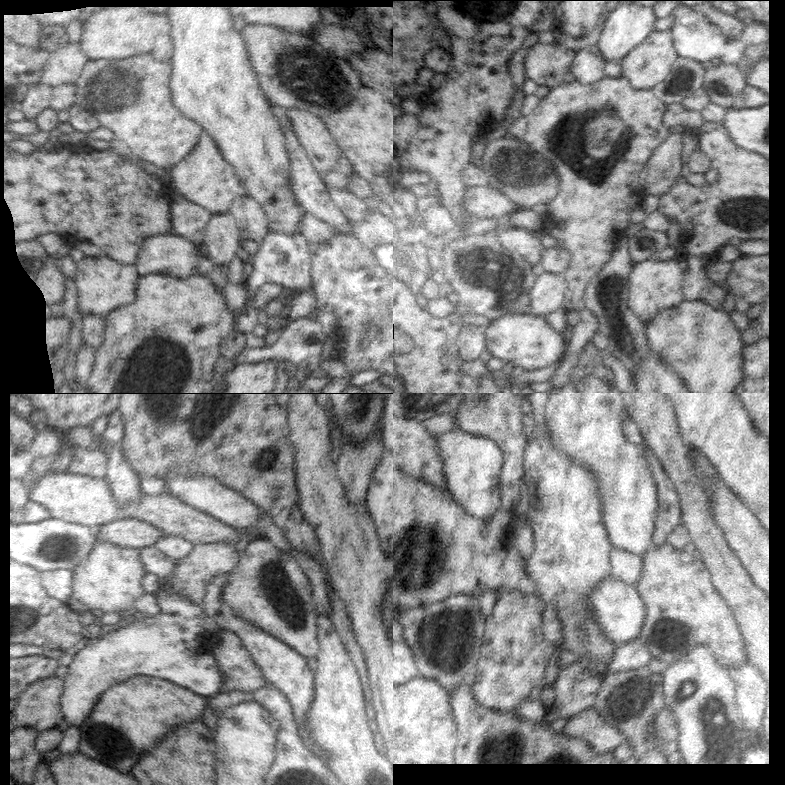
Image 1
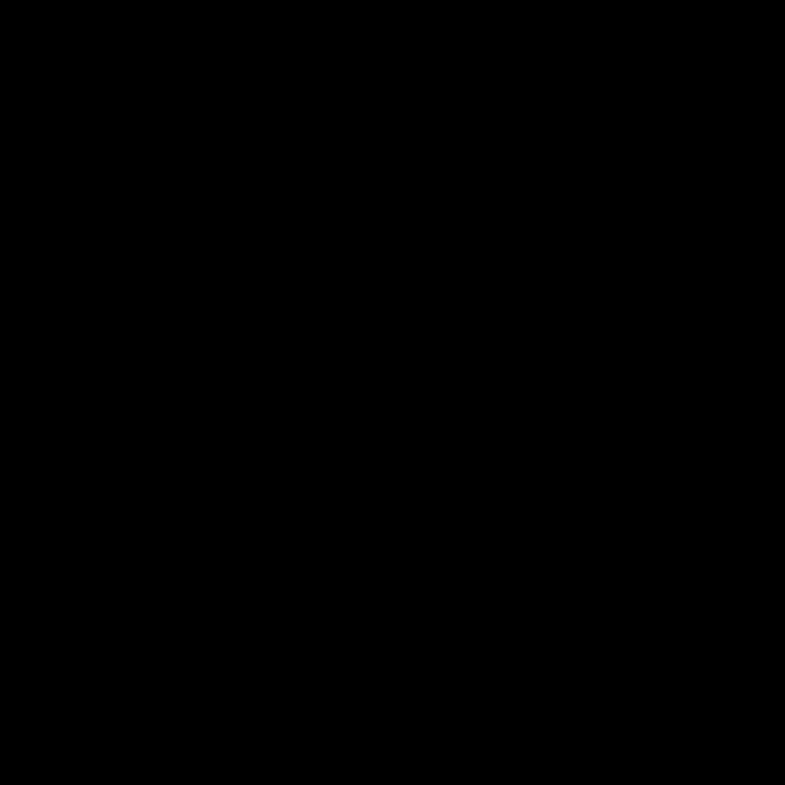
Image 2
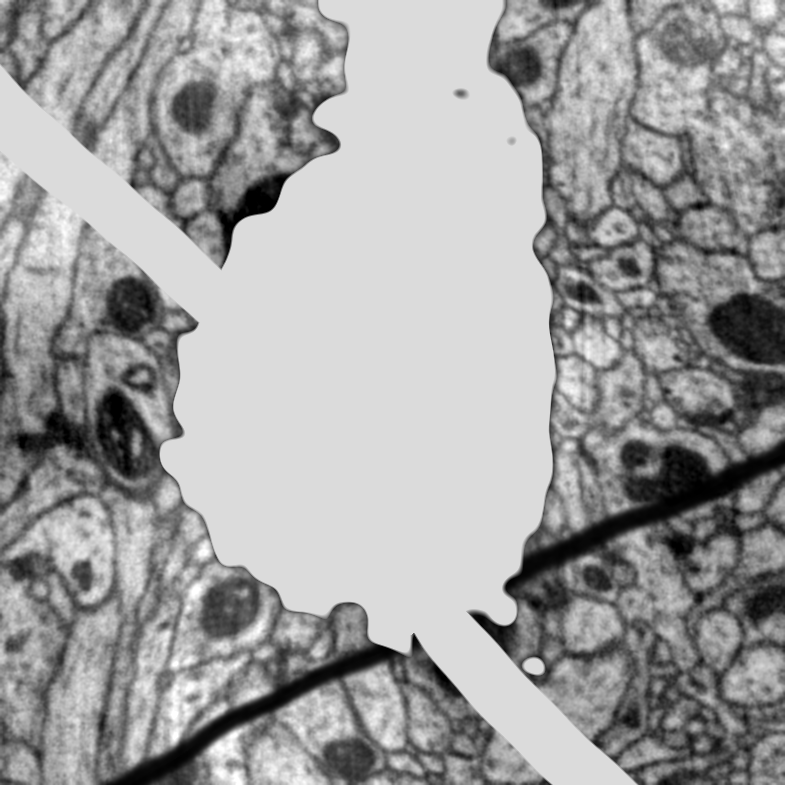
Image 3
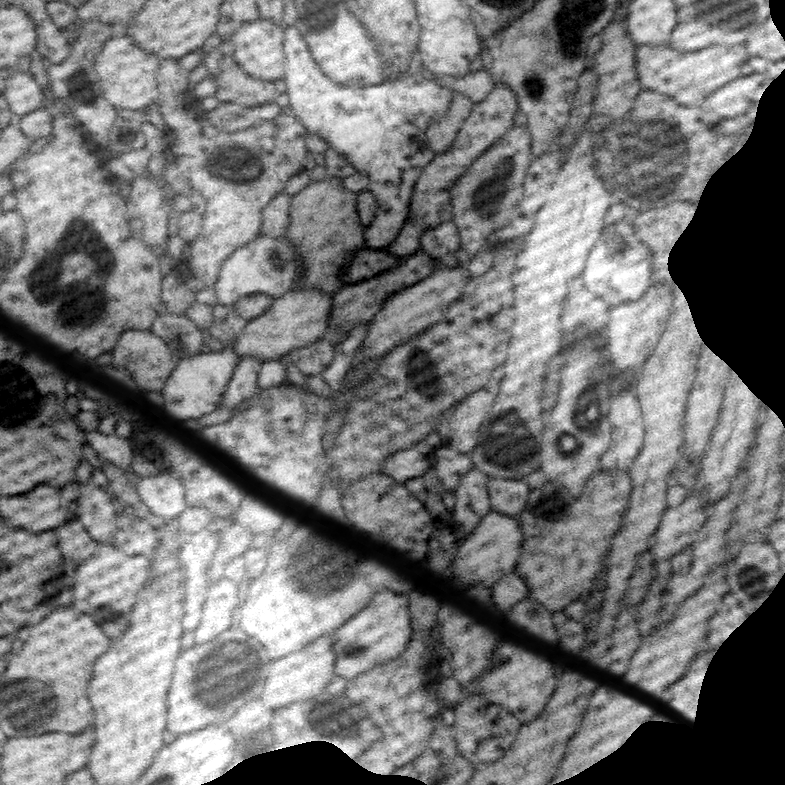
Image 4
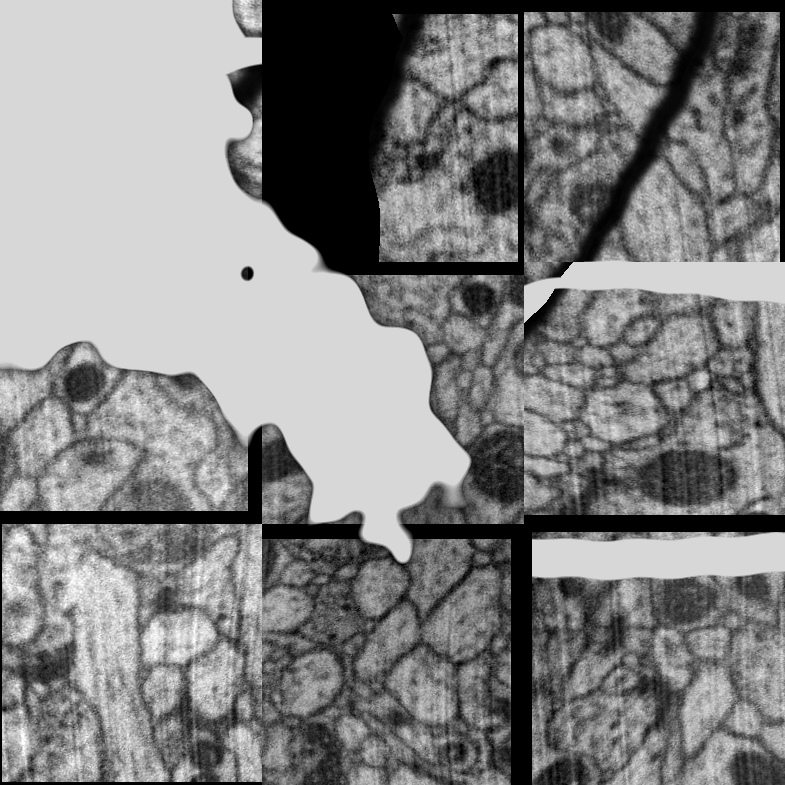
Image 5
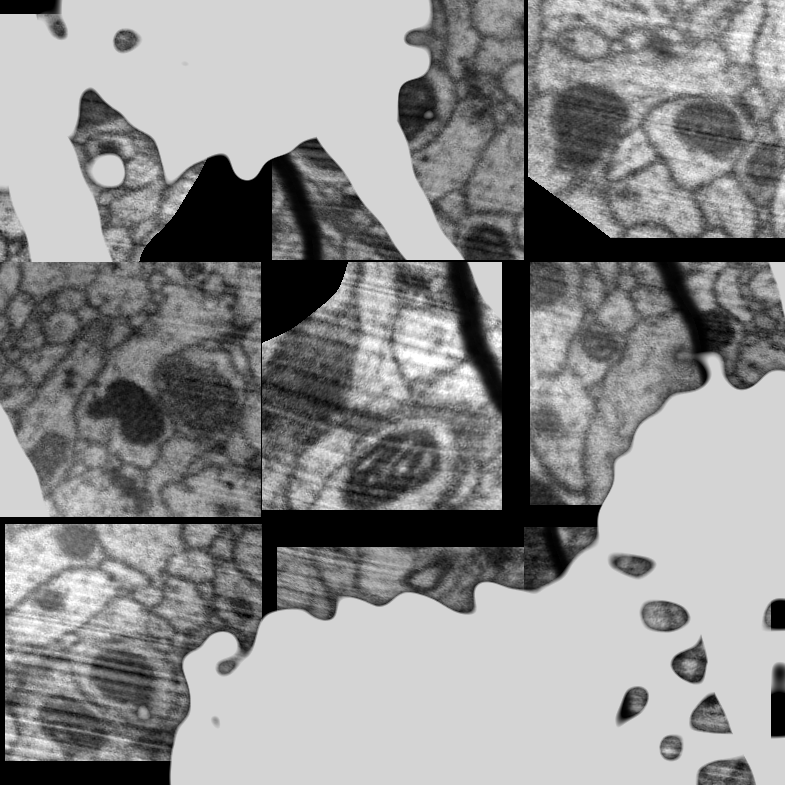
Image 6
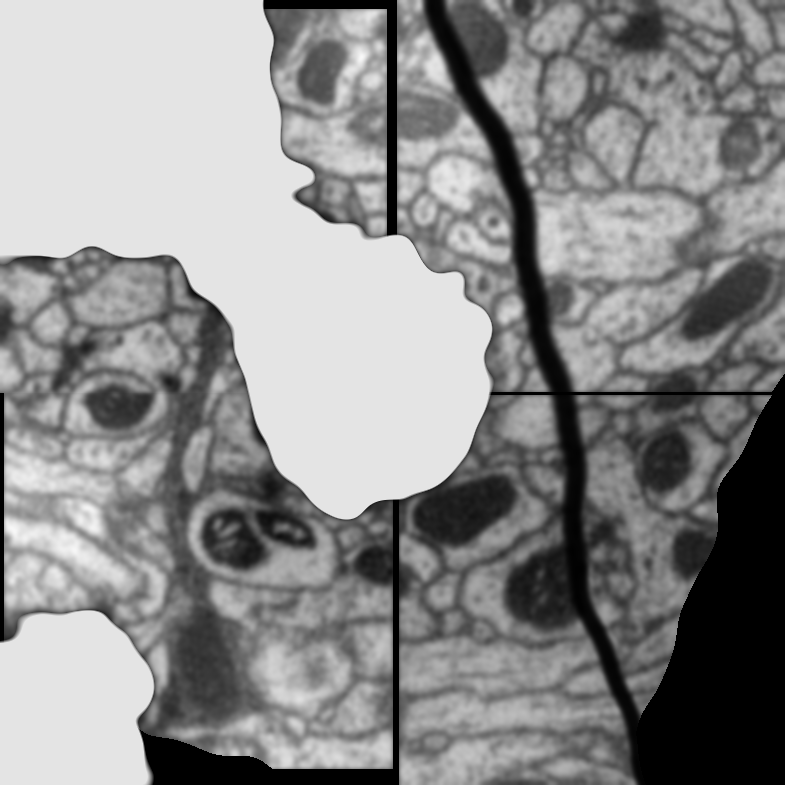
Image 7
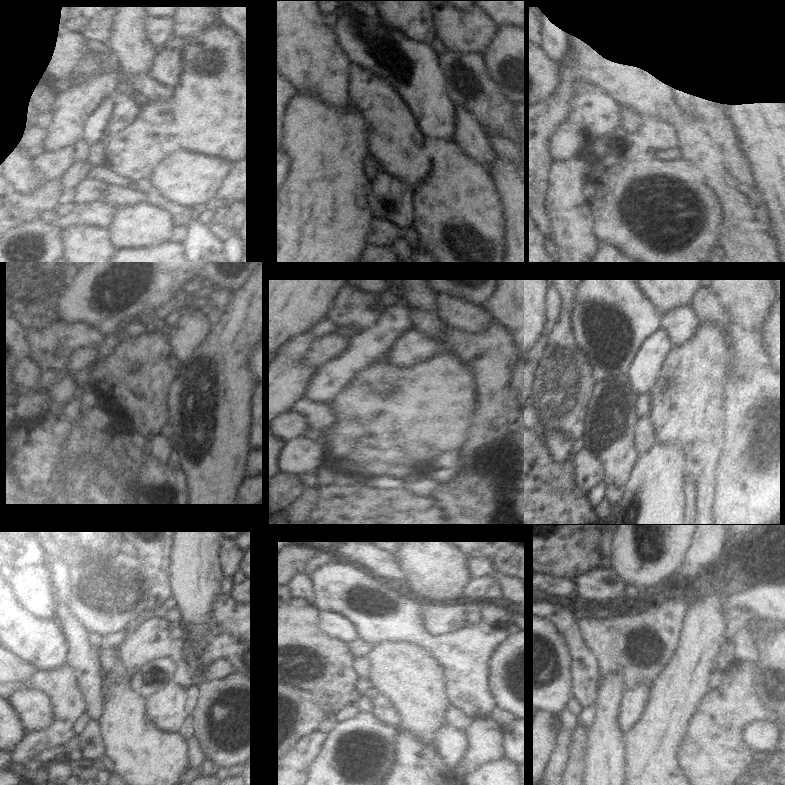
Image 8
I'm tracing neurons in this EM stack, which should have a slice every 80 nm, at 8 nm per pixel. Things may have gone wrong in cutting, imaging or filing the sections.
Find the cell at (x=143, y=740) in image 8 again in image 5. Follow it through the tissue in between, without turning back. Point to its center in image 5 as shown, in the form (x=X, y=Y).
(x=461, y=625)

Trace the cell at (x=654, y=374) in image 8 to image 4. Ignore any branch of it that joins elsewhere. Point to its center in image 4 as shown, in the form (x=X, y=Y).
(x=493, y=548)

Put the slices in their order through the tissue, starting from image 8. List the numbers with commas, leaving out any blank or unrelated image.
8, 7, 6, 3, 1, 4, 5

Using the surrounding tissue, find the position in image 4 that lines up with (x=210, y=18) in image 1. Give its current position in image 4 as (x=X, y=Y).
(x=138, y=745)

